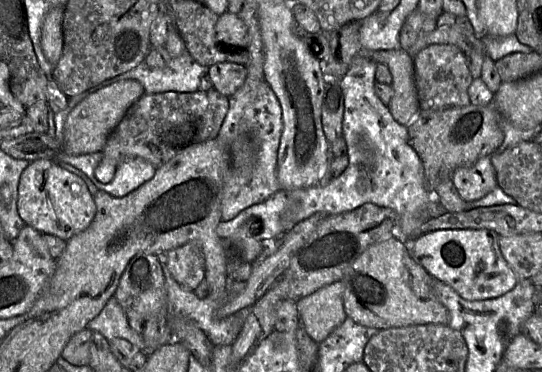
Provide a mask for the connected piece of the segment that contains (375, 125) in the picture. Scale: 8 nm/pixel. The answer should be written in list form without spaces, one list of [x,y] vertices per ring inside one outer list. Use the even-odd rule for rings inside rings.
[[[357,57],[340,78],[345,109],[342,136],[347,144],[348,166],[326,186],[279,190],[269,197],[260,218],[252,217],[228,239],[241,262],[252,264],[262,252],[265,243],[290,231],[296,224],[315,213],[335,215],[353,211],[366,203],[393,209],[398,215],[396,236],[404,241],[419,237],[419,228],[426,218],[426,206],[435,198],[429,188],[423,163],[409,142],[407,126],[397,122],[375,93],[377,62],[370,57]]]

